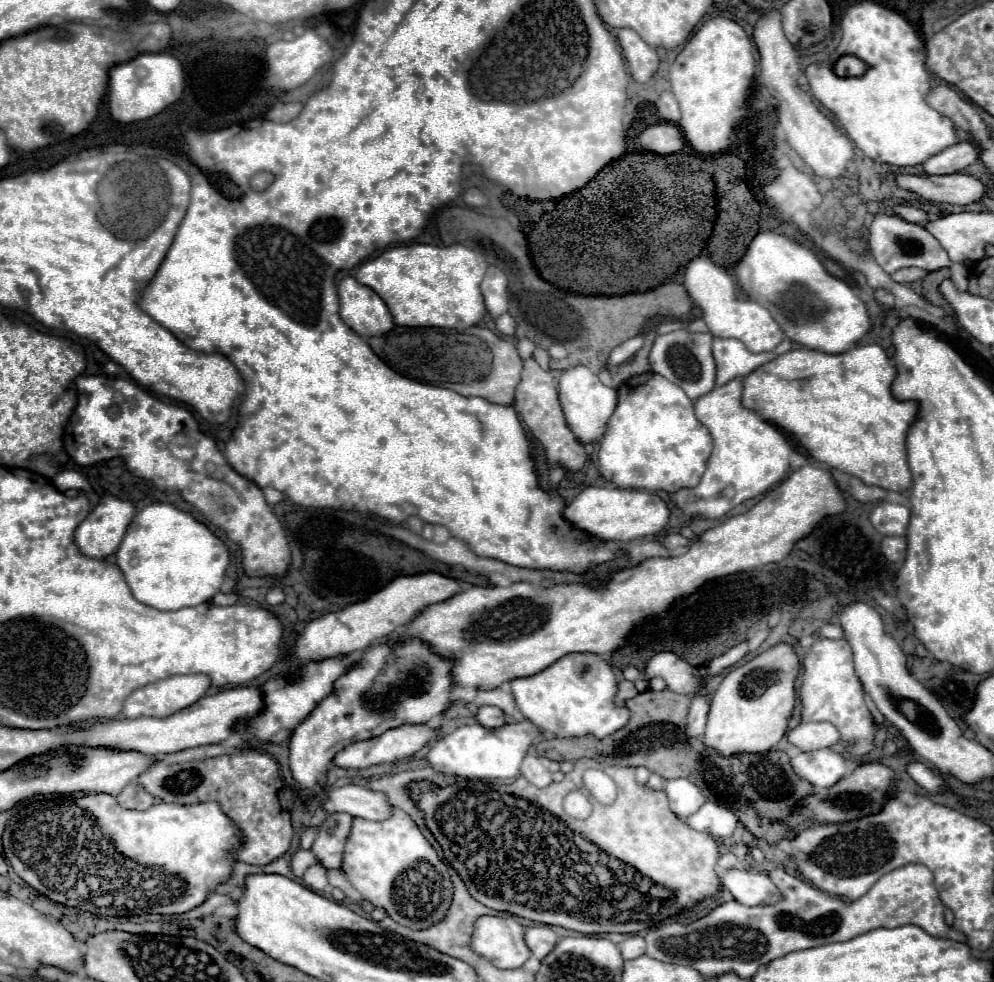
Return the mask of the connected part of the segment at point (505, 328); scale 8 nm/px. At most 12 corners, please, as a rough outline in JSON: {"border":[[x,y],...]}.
{"border":[[510,313],[496,319],[496,329],[504,335],[514,335],[516,321]]}

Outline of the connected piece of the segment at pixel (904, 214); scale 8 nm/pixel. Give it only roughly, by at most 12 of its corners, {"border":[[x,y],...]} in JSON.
{"border":[[894,205],[908,223],[926,223],[928,215],[912,205]]}

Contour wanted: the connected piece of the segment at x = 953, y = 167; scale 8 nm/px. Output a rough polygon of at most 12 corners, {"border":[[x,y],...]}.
{"border":[[962,141],[930,157],[926,175],[952,175],[978,159]]}

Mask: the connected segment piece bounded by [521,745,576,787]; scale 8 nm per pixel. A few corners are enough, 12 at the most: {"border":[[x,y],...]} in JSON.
{"border":[[527,753],[521,777],[536,787],[560,783],[576,761]]}

